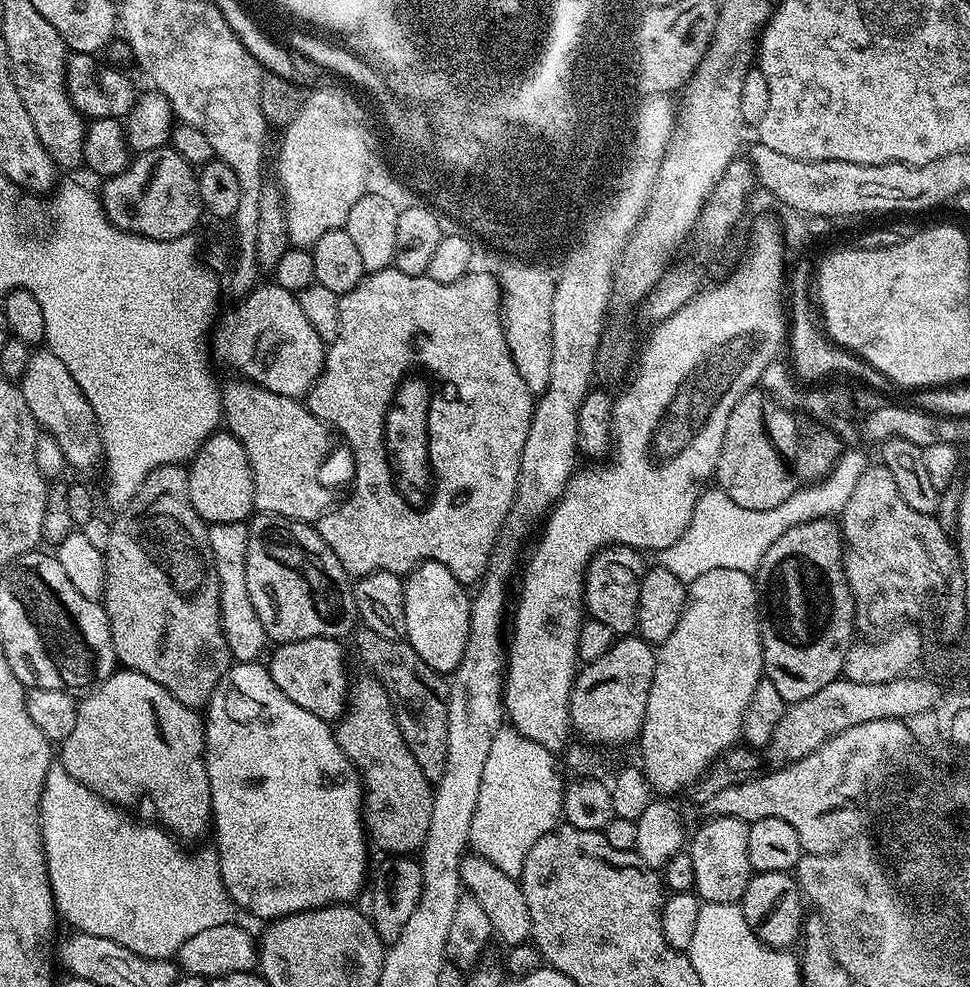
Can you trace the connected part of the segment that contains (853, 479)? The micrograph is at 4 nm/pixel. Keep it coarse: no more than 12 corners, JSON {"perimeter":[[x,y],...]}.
{"perimeter":[[841,451],[774,510],[709,487],[659,563],[755,573],[792,527],[843,513],[870,460]]}

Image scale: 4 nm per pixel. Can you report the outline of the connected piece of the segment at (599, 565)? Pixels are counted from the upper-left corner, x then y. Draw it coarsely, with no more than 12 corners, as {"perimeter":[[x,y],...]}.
{"perimeter":[[605,546],[584,572],[583,607],[617,637],[636,632],[646,563]]}

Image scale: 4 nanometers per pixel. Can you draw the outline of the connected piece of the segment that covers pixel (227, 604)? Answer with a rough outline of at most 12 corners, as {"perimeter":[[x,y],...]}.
{"perimeter":[[245,521],[208,524],[220,621],[233,661],[266,645],[246,590]]}

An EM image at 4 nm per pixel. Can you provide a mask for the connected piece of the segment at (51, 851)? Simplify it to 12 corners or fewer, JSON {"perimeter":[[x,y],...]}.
{"perimeter":[[68,772],[44,780],[52,903],[151,960],[233,923],[215,847],[150,822],[100,848]]}

